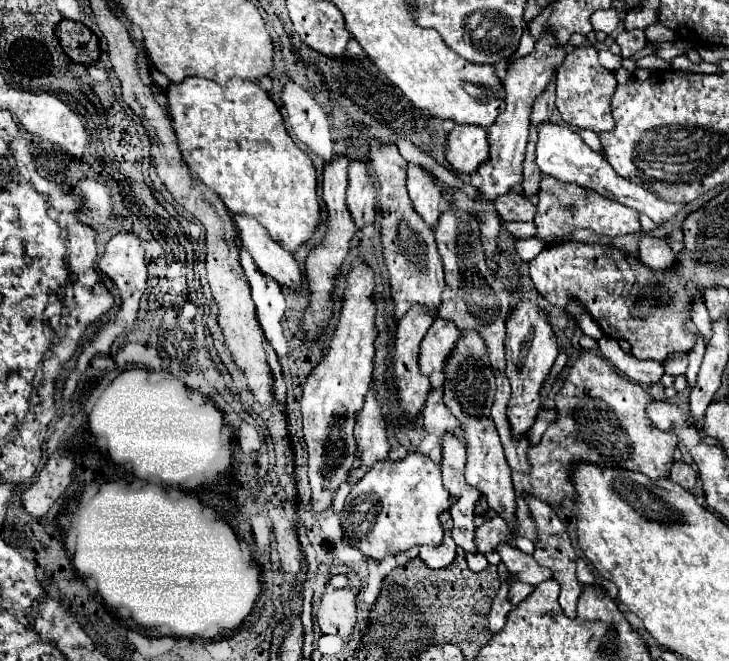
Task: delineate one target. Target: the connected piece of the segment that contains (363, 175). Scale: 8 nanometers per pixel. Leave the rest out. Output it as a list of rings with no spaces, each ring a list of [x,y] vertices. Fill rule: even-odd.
[[[352,160],[348,168],[348,208],[356,220],[356,226],[362,228],[364,224],[372,224],[376,218],[376,186],[374,178],[368,170],[368,164],[362,160]]]

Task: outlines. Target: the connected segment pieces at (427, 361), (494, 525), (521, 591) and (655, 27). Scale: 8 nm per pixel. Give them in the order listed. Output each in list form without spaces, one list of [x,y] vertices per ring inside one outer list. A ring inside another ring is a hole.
[[[434,320],[420,344],[420,368],[426,376],[430,376],[436,370],[442,370],[444,360],[448,352],[454,348],[458,336],[460,330],[456,328],[456,324],[452,324],[452,320]]]
[[[496,516],[492,520],[486,520],[480,528],[476,528],[476,548],[482,554],[492,552],[498,542],[507,541],[511,536],[510,526],[503,518]]]
[[[514,582],[514,584],[510,584],[510,602],[512,602],[512,604],[520,604],[532,590],[534,590],[532,584],[524,582]]]
[[[656,22],[646,28],[645,36],[651,42],[676,41],[676,34],[673,30],[666,28],[664,25]]]

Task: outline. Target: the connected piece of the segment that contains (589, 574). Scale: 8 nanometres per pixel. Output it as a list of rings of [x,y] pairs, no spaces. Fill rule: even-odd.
[[[578,558],[578,580],[580,580],[582,584],[594,582],[594,572],[592,572],[590,564],[588,564],[584,558]]]

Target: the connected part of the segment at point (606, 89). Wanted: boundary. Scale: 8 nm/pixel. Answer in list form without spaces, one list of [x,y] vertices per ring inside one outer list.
[[[584,44],[580,48],[572,48],[566,54],[564,64],[560,66],[560,72],[556,74],[556,108],[562,120],[570,126],[576,126],[580,130],[592,130],[596,134],[610,132],[614,126],[610,114],[610,98],[614,88],[616,88],[614,72],[606,70],[598,62],[596,46]]]

